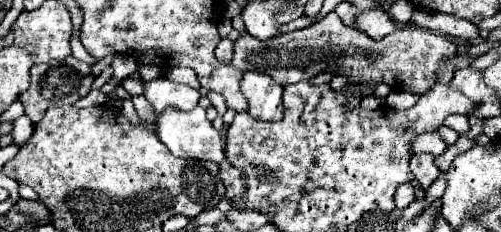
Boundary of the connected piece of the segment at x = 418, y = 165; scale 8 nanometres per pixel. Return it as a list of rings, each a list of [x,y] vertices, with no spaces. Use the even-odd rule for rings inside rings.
[[[430,153],[412,155],[410,171],[418,179],[422,189],[428,189],[438,179],[438,175],[440,175],[440,169],[434,165],[434,155],[430,155]]]

